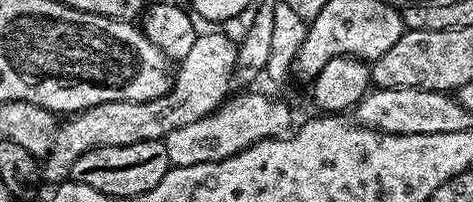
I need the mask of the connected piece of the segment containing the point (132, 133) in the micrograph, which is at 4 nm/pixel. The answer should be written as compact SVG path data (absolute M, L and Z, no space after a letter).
M200 33L193 40L192 50L184 58L178 59L171 87L161 96L144 102L106 102L66 117L56 129L51 150L42 159L42 181L50 184L68 181L76 160L93 148L157 142L173 132L173 128L182 128L185 124L193 124L193 120L201 120L201 116L212 114L232 93L236 61L236 39L231 39L227 34Z

